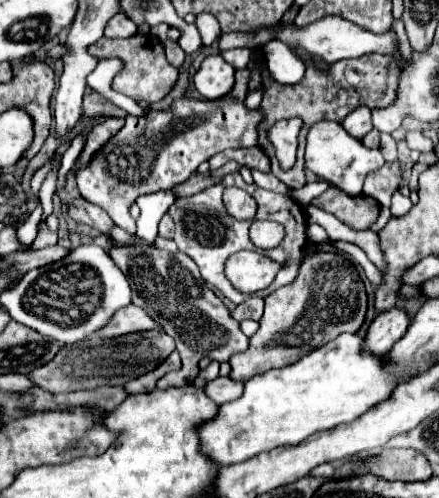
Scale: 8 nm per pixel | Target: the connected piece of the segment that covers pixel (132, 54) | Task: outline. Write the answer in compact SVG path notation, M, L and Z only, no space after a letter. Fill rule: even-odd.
M134 35L134 37L128 37L128 39L102 37L98 43L89 46L88 52L96 55L98 59L120 57L126 63L124 69L114 77L112 89L120 91L120 93L124 93L124 95L128 95L132 99L160 101L170 93L170 89L178 81L178 69L166 61L162 43L152 35Z

